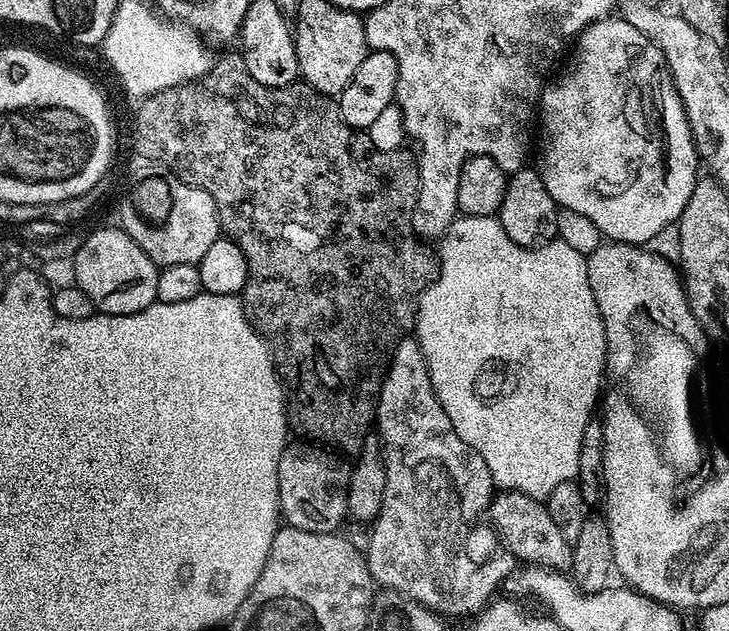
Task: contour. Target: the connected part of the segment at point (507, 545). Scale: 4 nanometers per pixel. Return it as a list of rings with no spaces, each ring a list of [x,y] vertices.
[[[497,491],[488,505],[486,513],[492,529],[500,537],[500,543],[517,561],[528,566],[550,568],[564,572],[572,567],[572,547],[562,536],[550,514],[546,503],[530,498],[521,492]]]

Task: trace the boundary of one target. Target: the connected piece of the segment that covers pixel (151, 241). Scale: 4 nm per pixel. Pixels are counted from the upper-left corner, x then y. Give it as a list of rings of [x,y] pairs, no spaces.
[[[162,176],[148,177],[136,186],[135,192],[132,192],[124,206],[124,216],[119,223],[126,235],[134,238],[134,242],[138,242],[138,246],[142,246],[144,253],[157,266],[199,265],[202,254],[206,254],[206,250],[210,250],[210,246],[214,246],[214,242],[221,239],[222,236],[220,215],[216,213],[214,198],[204,188],[196,188],[185,179],[178,182],[170,180],[172,184],[176,184],[176,188],[174,188],[176,194],[174,196],[166,196],[166,194],[164,196],[154,196],[154,190],[158,188],[158,178],[162,178]]]

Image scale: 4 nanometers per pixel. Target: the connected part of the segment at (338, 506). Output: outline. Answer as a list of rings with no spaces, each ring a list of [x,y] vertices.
[[[315,442],[289,443],[278,462],[278,494],[283,519],[307,532],[336,532],[348,516],[348,487],[352,473],[335,451]]]

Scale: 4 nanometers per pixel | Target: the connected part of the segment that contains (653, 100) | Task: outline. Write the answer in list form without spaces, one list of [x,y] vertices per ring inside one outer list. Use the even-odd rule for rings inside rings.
[[[616,14],[606,16],[602,20],[592,21],[580,33],[571,52],[572,61],[569,62],[568,69],[556,81],[553,79],[545,87],[538,101],[538,144],[540,140],[538,171],[542,182],[546,182],[546,190],[550,190],[550,198],[554,198],[554,202],[560,208],[578,210],[578,214],[586,214],[586,218],[590,218],[590,222],[594,222],[594,226],[598,226],[601,237],[618,244],[651,245],[651,240],[663,228],[668,228],[671,224],[673,227],[679,221],[686,202],[690,202],[690,194],[698,179],[696,142],[692,138],[692,131],[688,125],[682,102],[676,93],[672,75],[666,66],[666,58],[660,47],[649,36],[642,34],[642,30],[634,30],[634,26],[630,26],[630,22],[621,20]]]

